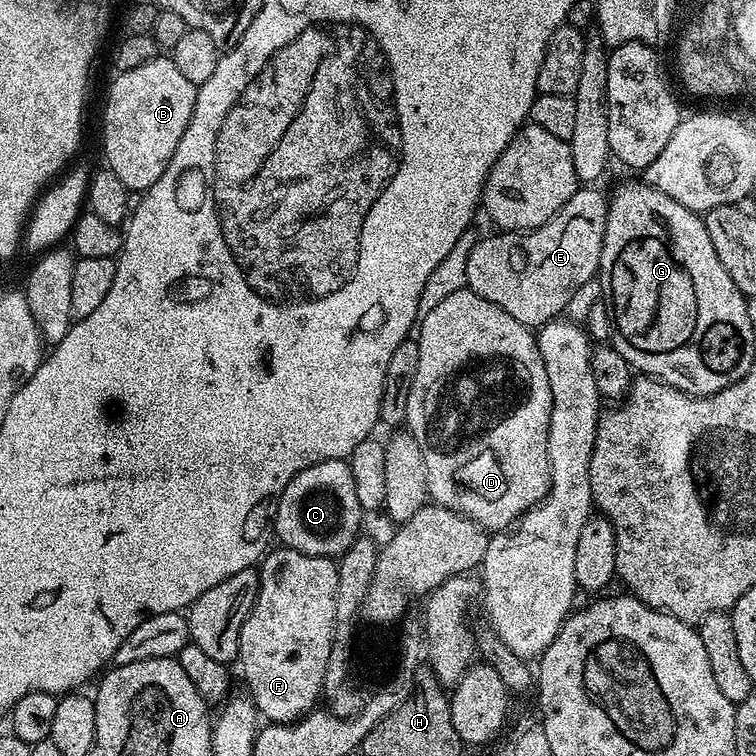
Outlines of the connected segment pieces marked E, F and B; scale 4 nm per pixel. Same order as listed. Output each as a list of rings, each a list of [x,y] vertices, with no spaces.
[[[596,186],[577,187],[576,193],[540,228],[522,232],[501,231],[500,236],[488,236],[477,239],[474,250],[470,250],[470,258],[466,258],[466,287],[468,291],[486,298],[486,302],[494,302],[494,306],[504,308],[510,318],[518,318],[533,330],[539,330],[545,324],[557,319],[560,312],[576,295],[580,288],[593,283],[600,271],[600,255],[602,242],[606,234],[606,218],[608,217],[609,197],[603,196]]]
[[[276,546],[258,565],[258,598],[242,626],[238,665],[244,675],[247,695],[257,713],[274,724],[293,724],[317,707],[324,690],[326,661],[334,638],[334,598],[338,594],[337,561],[331,556],[302,554],[293,548]]]
[[[164,54],[142,66],[134,66],[134,70],[126,70],[124,80],[113,79],[109,84],[108,101],[104,104],[104,156],[108,159],[105,161],[129,193],[145,193],[162,178],[166,166],[170,166],[170,158],[174,158],[174,150],[178,150],[178,142],[182,142],[182,134],[186,134],[186,126],[194,114],[197,85],[182,75]]]

